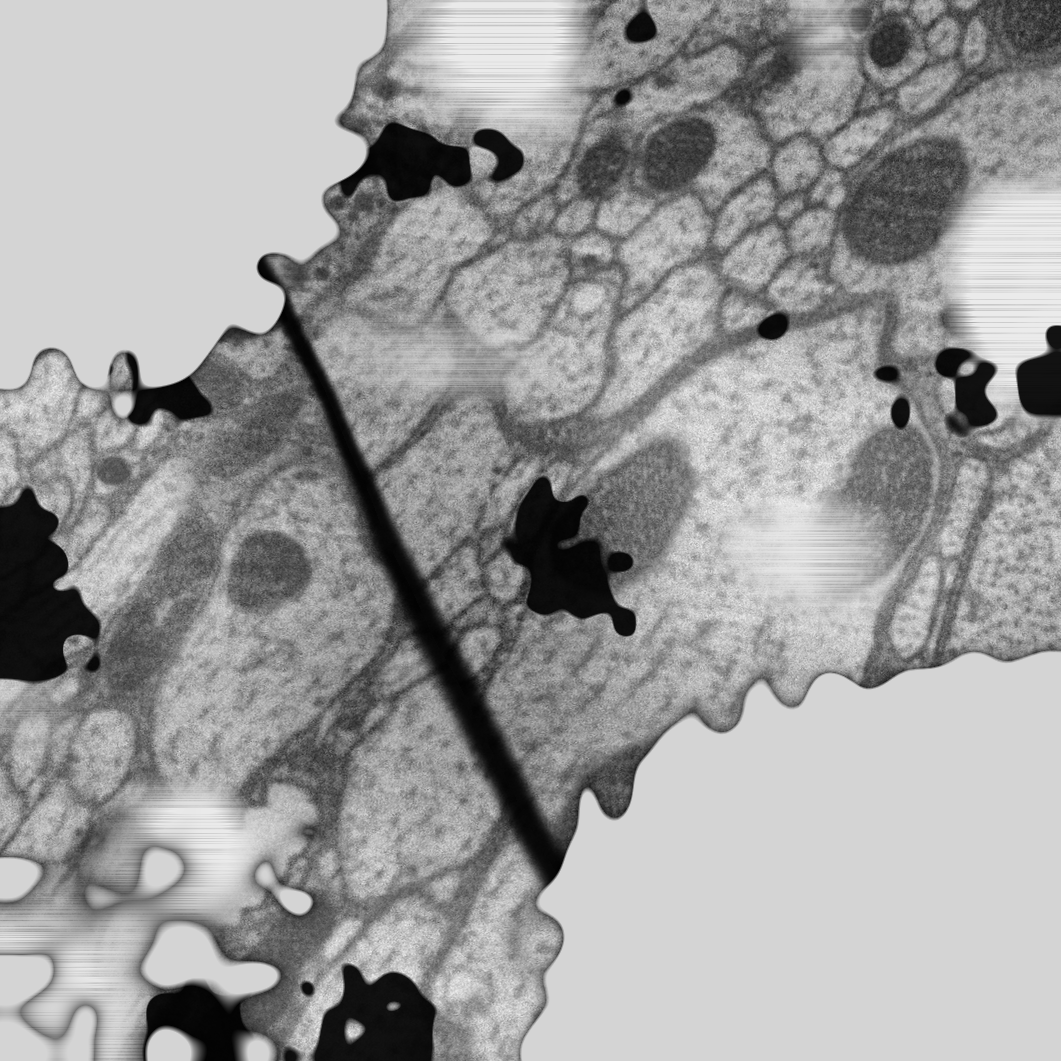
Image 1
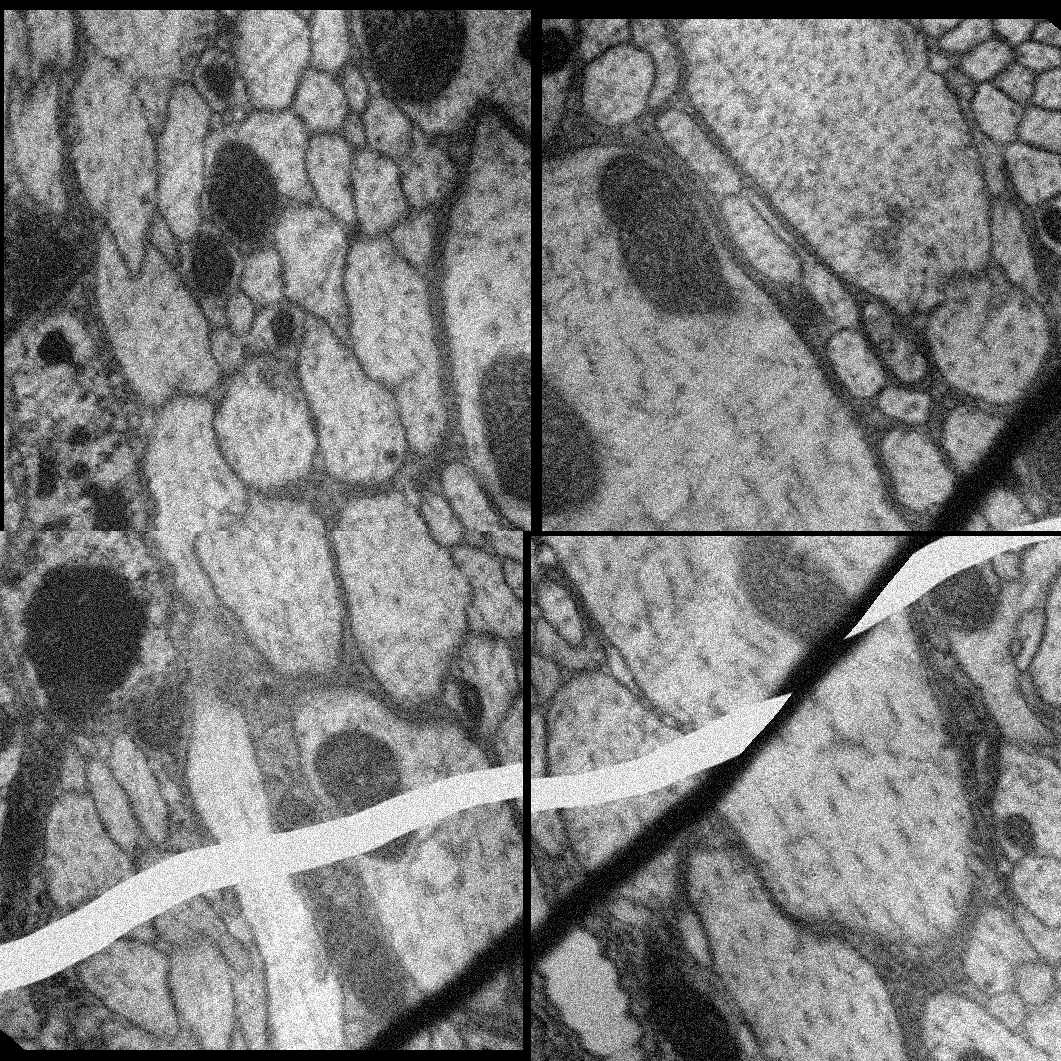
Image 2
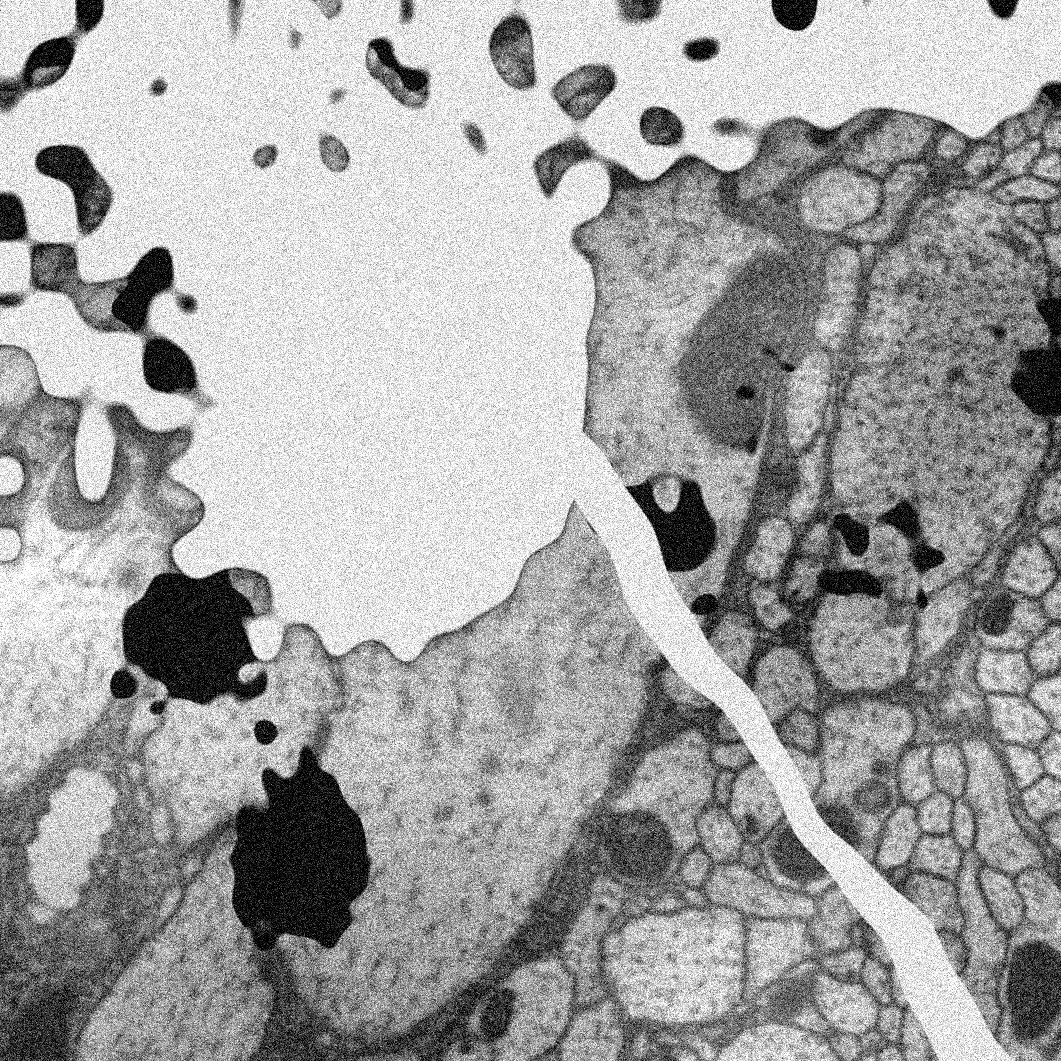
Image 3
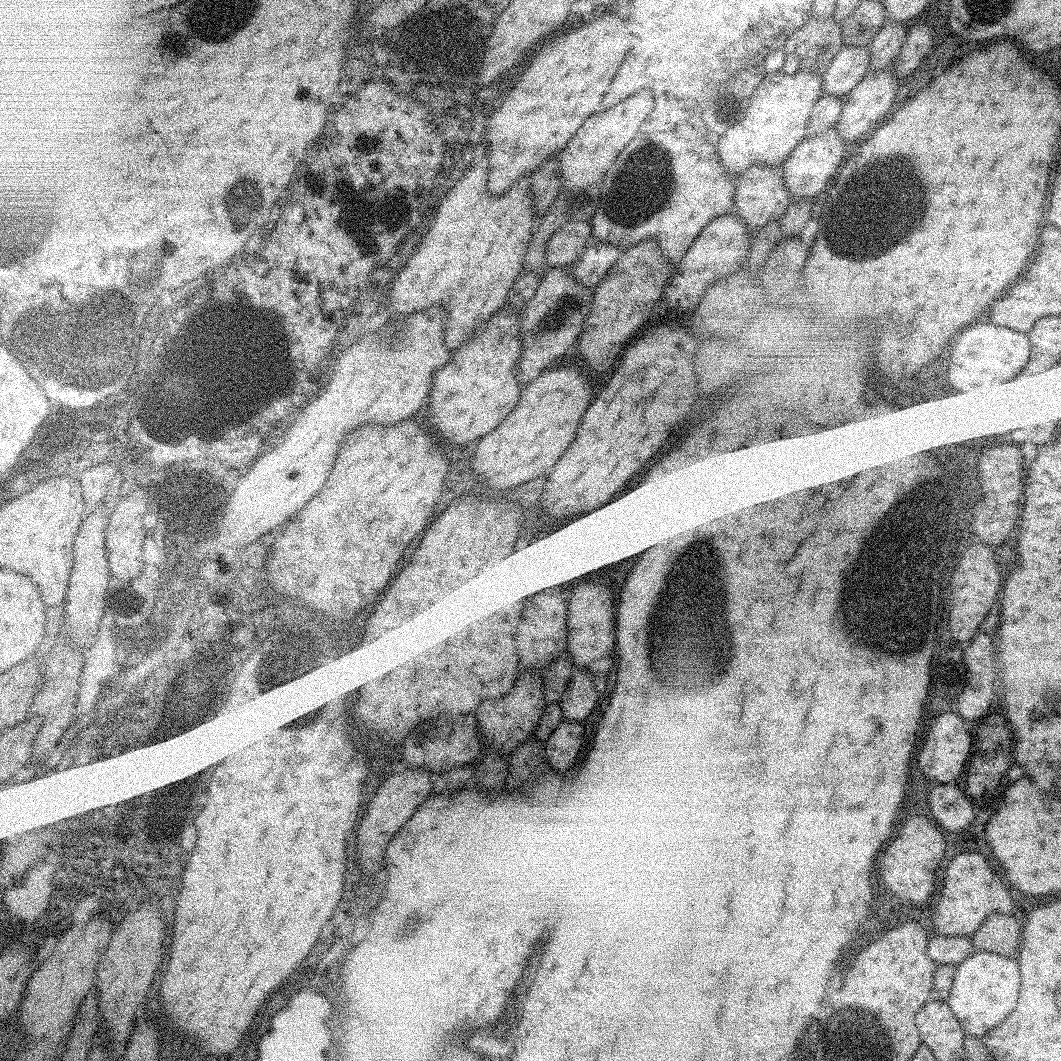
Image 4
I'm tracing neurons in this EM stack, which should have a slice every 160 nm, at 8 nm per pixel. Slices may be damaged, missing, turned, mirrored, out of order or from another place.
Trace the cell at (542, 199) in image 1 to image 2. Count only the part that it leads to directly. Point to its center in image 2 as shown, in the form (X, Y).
(226, 348)

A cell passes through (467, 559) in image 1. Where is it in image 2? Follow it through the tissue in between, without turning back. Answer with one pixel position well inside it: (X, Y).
(496, 609)

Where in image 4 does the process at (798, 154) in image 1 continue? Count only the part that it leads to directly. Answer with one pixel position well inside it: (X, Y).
(760, 196)

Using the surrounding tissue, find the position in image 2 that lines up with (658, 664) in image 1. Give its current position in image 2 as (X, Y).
(667, 473)

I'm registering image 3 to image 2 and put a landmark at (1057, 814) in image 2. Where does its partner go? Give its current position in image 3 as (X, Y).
(538, 1020)

